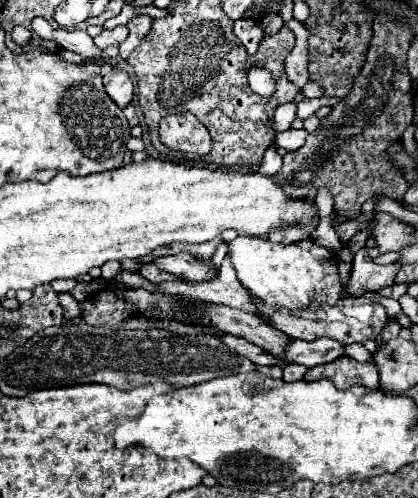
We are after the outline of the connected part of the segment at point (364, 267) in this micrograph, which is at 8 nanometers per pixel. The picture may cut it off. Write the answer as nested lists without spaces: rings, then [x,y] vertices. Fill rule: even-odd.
[[[361,249],[359,253],[355,253],[349,279],[343,283],[345,291],[351,297],[361,297],[367,291],[377,293],[379,289],[393,285],[393,279],[397,275],[399,267],[401,267],[399,263],[375,265],[375,263],[371,263],[371,257],[369,257],[367,249]]]

